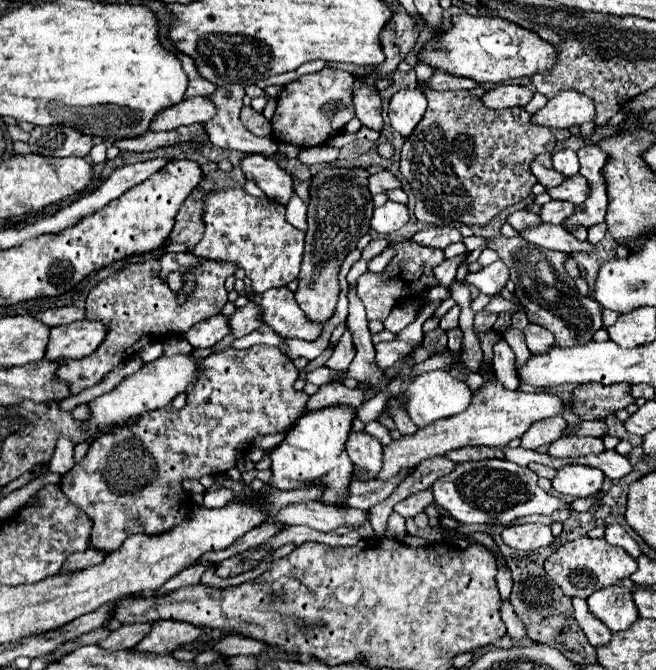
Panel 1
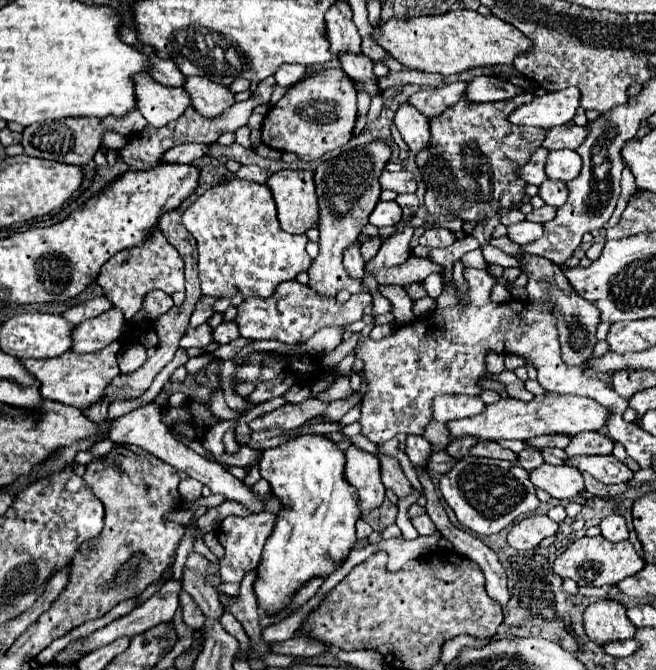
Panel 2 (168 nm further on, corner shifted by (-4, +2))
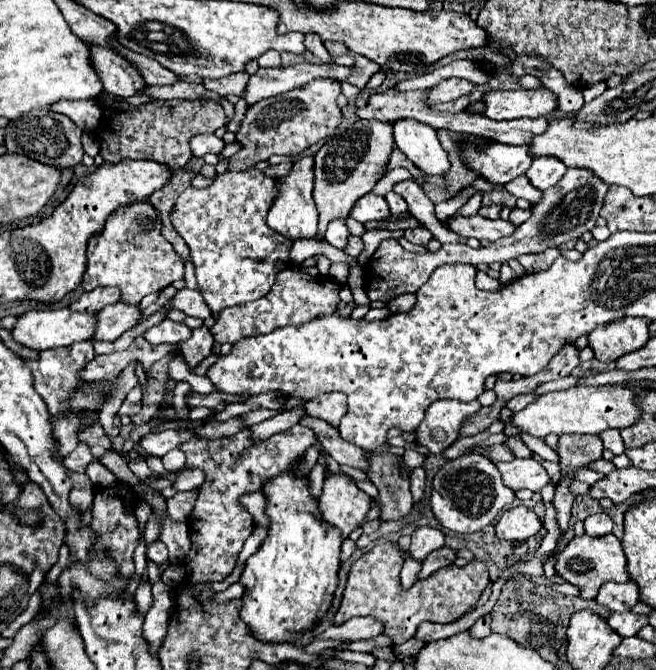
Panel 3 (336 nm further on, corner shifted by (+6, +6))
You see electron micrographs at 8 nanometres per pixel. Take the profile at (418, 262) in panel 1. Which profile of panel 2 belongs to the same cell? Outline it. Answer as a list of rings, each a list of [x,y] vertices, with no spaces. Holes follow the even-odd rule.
[[[296,280],[282,282],[270,298],[246,298],[238,306],[236,324],[240,328],[240,336],[248,340],[280,340],[288,344],[300,344],[312,338],[314,332],[326,326],[344,326],[362,320],[366,306],[372,306],[372,296],[368,292],[352,294],[350,300],[340,306],[334,298],[326,300],[314,294],[308,286],[302,286]]]

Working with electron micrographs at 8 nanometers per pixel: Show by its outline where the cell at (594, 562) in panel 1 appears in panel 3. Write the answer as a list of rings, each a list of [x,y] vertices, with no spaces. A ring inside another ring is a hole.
[[[606,534],[600,538],[590,538],[590,536],[574,536],[564,550],[556,554],[556,572],[576,586],[580,590],[580,598],[592,600],[596,598],[600,586],[604,582],[628,582],[628,570],[626,570],[626,556],[622,550],[620,540],[614,534]]]

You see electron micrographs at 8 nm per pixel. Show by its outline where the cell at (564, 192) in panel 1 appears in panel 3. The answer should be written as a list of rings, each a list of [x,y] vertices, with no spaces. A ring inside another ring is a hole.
[[[526,176],[514,178],[512,182],[508,182],[508,186],[504,186],[504,190],[510,192],[512,196],[516,196],[516,198],[526,198],[526,200],[530,200],[532,204],[536,204],[536,202],[540,200],[540,196],[542,196],[540,190],[536,190],[536,188],[530,186],[530,182],[528,182]]]

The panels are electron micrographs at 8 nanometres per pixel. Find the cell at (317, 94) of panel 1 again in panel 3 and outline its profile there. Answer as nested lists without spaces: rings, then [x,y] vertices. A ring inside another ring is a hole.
[[[320,78],[304,84],[302,88],[294,88],[280,96],[248,106],[244,120],[240,122],[240,130],[236,132],[236,142],[242,148],[230,158],[228,170],[248,170],[272,154],[300,156],[304,148],[334,134],[336,126],[342,122],[342,112],[336,104],[338,96],[340,84],[336,80]]]

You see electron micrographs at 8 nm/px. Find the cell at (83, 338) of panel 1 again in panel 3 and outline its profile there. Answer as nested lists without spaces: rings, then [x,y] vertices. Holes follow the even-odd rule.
[[[124,302],[110,304],[98,312],[98,324],[94,340],[114,342],[120,334],[134,328],[142,318],[142,310],[138,306],[128,306]]]

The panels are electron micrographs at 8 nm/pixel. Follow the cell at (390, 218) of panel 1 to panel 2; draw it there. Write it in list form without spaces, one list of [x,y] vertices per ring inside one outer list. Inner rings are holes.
[[[378,202],[370,214],[370,224],[374,226],[396,226],[402,220],[402,208],[396,202]]]

